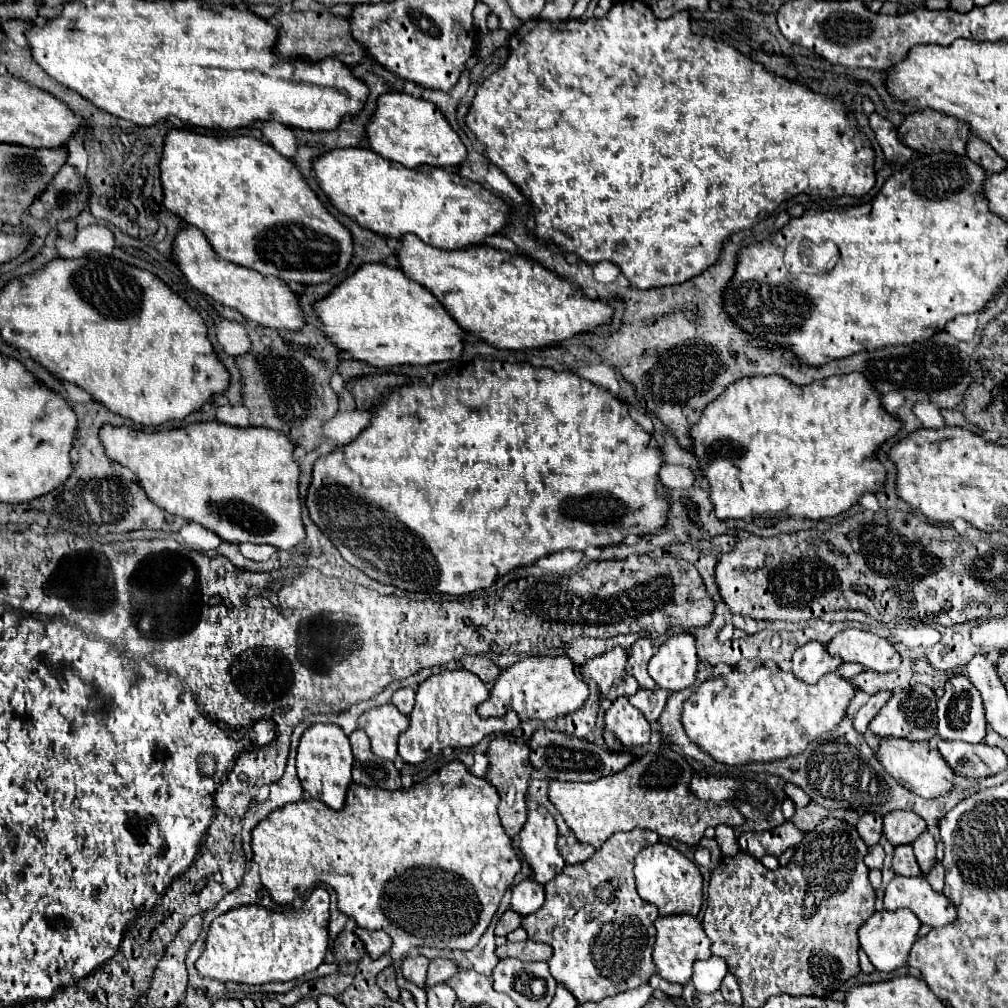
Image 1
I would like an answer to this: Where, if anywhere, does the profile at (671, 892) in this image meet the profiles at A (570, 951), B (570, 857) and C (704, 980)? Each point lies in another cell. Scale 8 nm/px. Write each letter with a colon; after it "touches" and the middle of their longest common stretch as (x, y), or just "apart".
A: touches (634, 880)
B: apart
C: apart

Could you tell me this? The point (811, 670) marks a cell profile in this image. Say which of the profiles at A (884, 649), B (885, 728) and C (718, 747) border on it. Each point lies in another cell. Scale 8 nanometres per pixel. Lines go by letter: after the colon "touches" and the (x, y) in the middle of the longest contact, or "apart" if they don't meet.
A: touches (832, 655)
B: apart
C: touches (810, 683)

